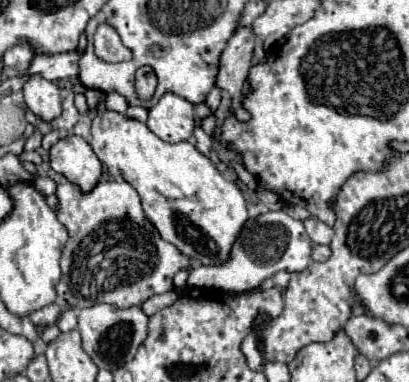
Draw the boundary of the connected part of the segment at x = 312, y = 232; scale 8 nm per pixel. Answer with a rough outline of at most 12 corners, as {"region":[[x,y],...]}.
{"region":[[306,218],[304,228],[314,244],[328,244],[334,236],[318,218]]}

